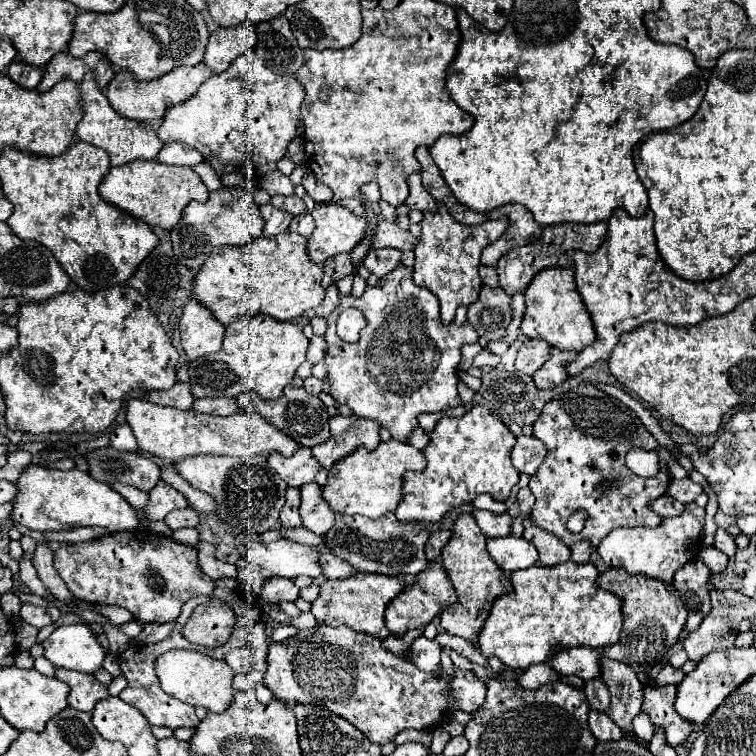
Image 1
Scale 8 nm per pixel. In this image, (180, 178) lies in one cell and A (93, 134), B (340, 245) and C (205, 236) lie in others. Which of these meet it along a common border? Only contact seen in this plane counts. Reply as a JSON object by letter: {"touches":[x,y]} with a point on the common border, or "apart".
{"A":{"touches":[134,160]},"B":"apart","C":{"touches":[187,204]}}

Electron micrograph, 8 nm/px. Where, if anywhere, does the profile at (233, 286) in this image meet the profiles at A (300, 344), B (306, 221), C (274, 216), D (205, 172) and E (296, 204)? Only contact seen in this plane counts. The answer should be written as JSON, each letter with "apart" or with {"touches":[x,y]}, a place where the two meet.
{"A":{"touches":[258,314]},"B":{"touches":[297,233]},"C":{"touches":[275,235]},"D":"apart","E":"apart"}

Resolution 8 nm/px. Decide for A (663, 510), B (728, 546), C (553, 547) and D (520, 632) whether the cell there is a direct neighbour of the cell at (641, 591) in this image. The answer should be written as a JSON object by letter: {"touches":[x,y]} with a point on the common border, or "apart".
{"A":"apart","B":"apart","C":"apart","D":{"touches":[621,608]}}

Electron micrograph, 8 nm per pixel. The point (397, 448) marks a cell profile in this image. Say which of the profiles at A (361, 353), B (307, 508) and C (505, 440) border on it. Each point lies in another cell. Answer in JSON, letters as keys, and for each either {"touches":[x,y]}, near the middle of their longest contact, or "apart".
{"A":{"touches":[398,440]},"B":{"touches":[326,502]},"C":{"touches":[409,471]}}

